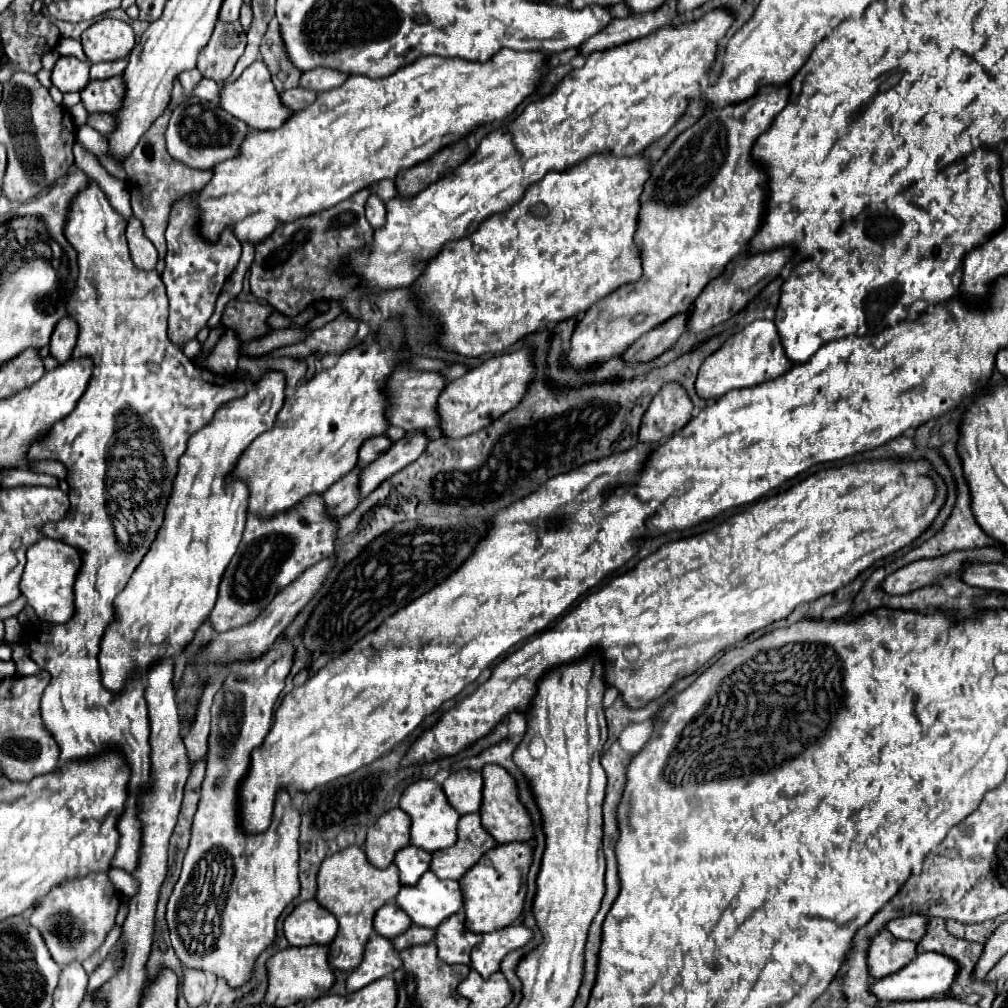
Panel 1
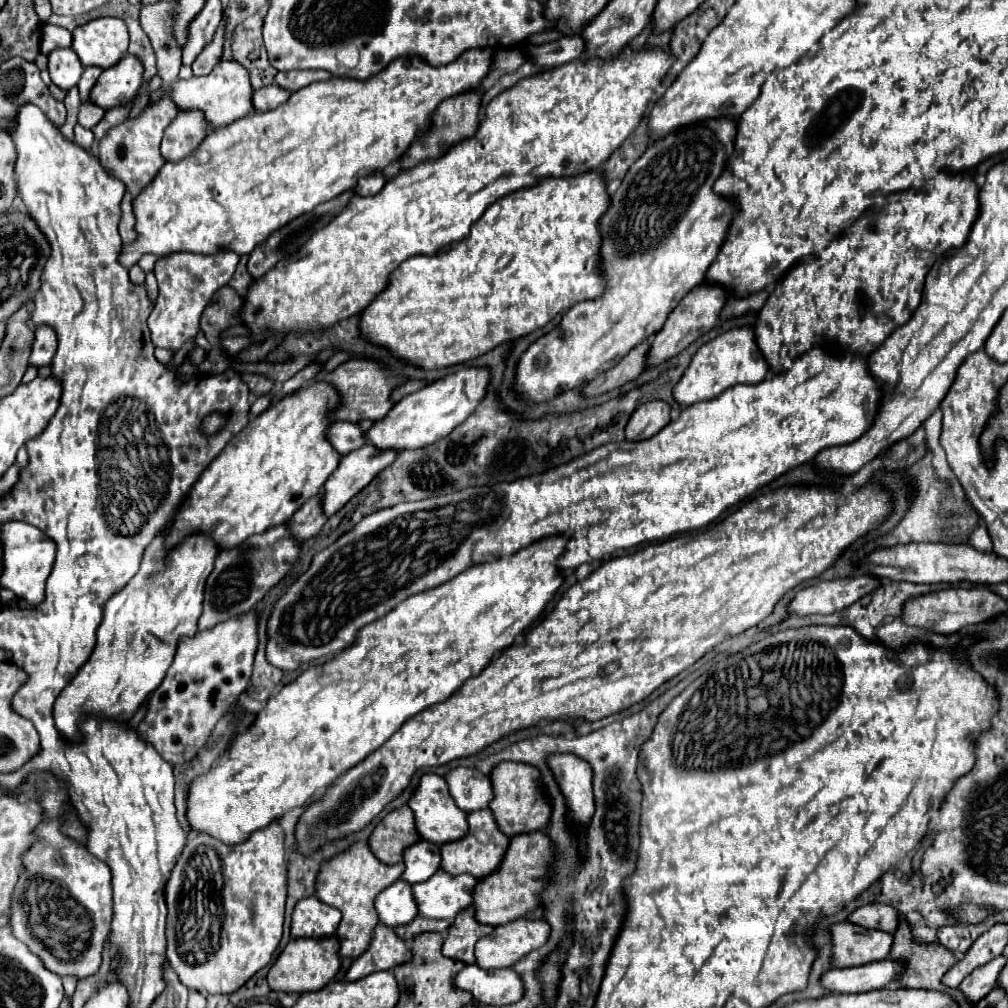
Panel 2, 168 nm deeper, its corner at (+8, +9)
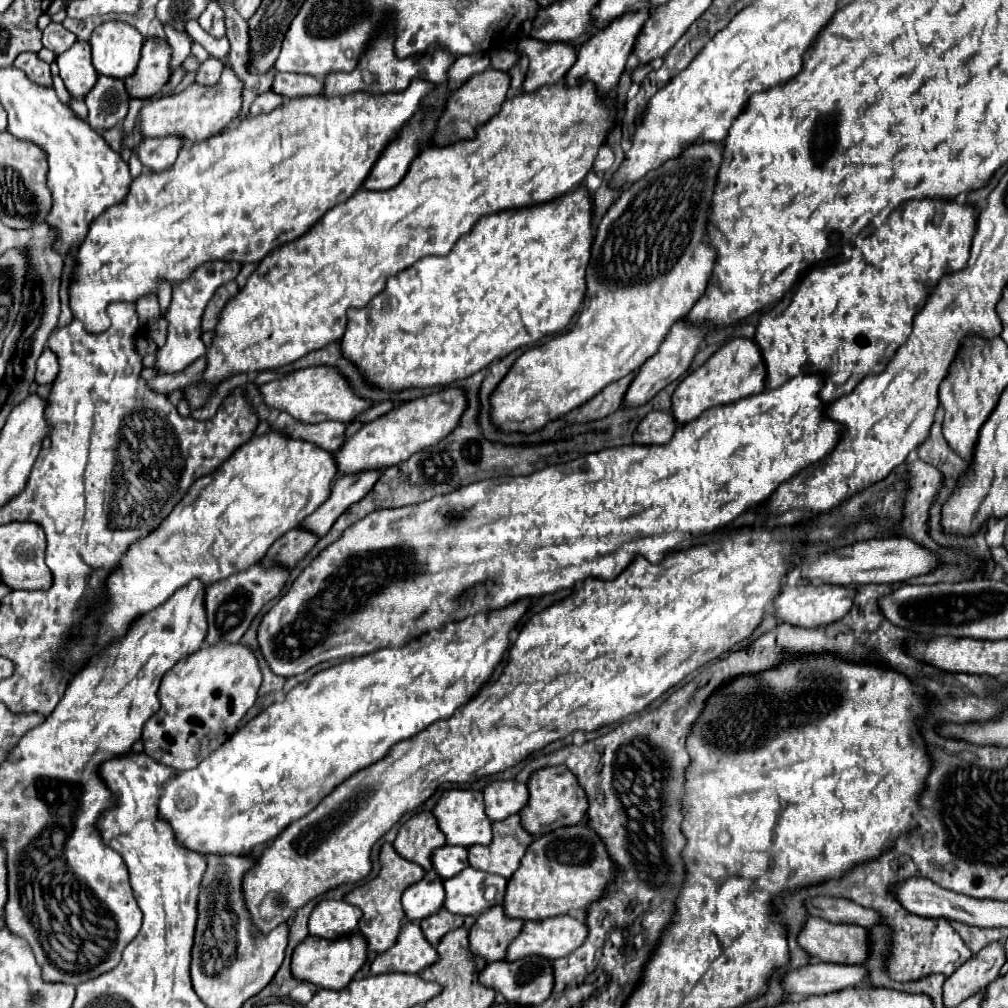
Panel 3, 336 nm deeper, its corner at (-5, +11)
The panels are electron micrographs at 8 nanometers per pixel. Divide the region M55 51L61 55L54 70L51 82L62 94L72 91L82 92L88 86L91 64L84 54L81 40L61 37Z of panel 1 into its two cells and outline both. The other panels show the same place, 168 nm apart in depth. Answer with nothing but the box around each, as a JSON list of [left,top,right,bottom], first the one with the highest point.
[[55,37,88,62],[51,56,91,94]]

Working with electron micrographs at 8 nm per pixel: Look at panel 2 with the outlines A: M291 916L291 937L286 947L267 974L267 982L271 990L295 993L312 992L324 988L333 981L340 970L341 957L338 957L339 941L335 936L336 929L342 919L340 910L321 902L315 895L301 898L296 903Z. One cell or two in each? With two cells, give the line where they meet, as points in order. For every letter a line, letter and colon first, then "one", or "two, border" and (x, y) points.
A: two, border (334, 935), (313, 937), (292, 939)

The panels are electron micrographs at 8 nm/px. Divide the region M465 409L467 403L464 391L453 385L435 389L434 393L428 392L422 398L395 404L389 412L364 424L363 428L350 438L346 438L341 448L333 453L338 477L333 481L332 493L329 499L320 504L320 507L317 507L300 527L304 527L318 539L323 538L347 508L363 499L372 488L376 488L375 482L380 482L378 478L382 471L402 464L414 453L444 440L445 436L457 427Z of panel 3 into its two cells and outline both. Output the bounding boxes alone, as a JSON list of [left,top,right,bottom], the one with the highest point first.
[[333,385,467,477],[300,471,382,539]]

